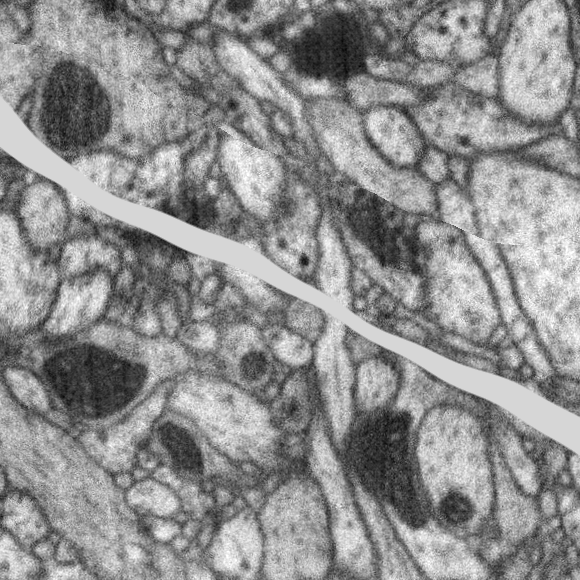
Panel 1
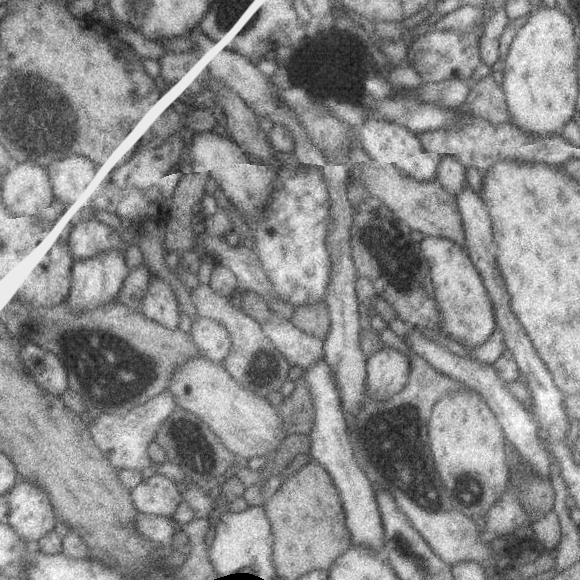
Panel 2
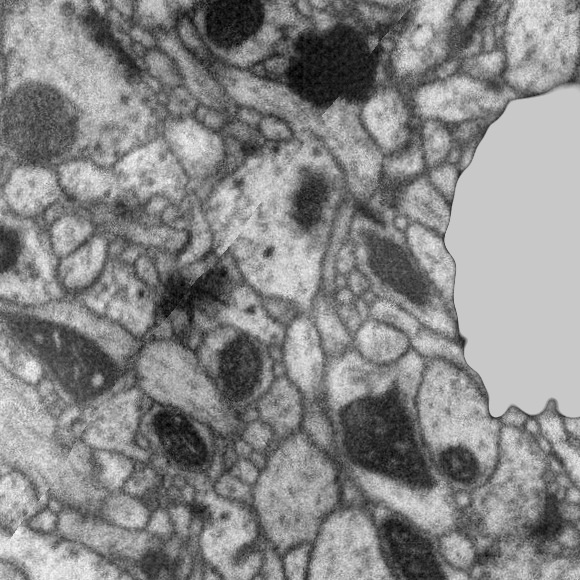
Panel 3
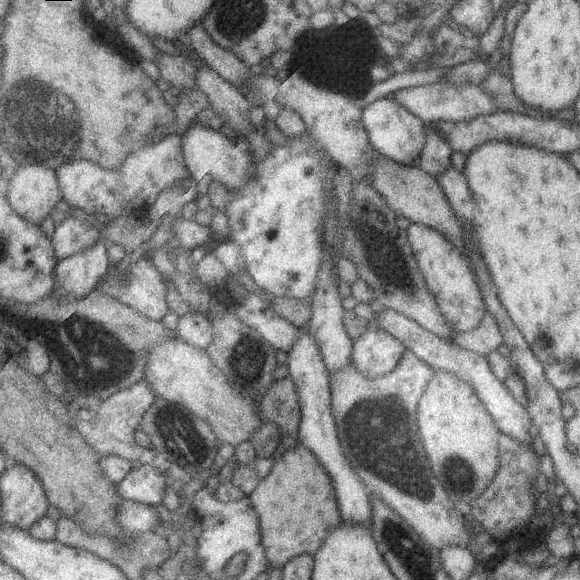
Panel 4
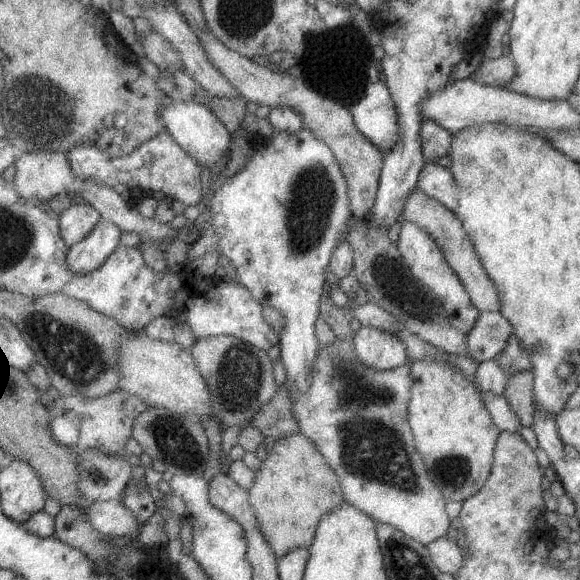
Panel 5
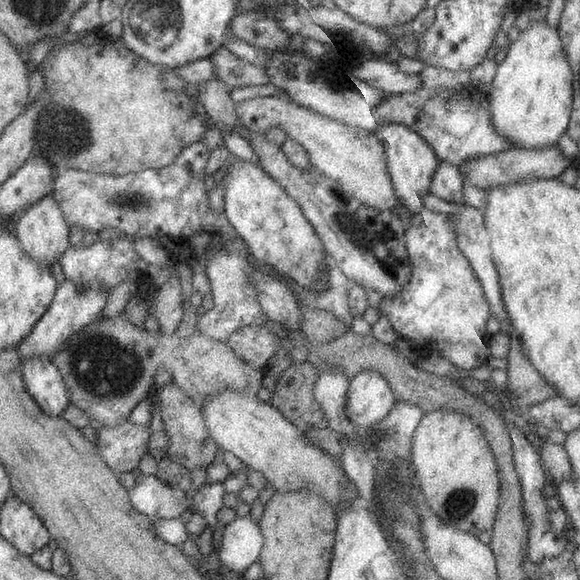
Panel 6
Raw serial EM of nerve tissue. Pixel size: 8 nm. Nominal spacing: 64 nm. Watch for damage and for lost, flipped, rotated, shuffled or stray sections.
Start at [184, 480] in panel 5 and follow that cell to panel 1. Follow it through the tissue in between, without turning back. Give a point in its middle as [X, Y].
[236, 555]

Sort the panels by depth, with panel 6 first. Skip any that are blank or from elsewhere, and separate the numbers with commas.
6, 1, 2, 4, 3, 5

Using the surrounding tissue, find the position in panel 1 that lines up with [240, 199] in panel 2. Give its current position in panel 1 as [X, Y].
[242, 188]

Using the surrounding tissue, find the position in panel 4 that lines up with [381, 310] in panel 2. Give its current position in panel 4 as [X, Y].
[367, 297]

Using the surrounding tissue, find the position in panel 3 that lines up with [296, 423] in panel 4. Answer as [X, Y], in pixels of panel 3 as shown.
[295, 420]

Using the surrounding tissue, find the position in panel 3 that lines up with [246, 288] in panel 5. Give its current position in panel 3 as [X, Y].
[244, 280]

